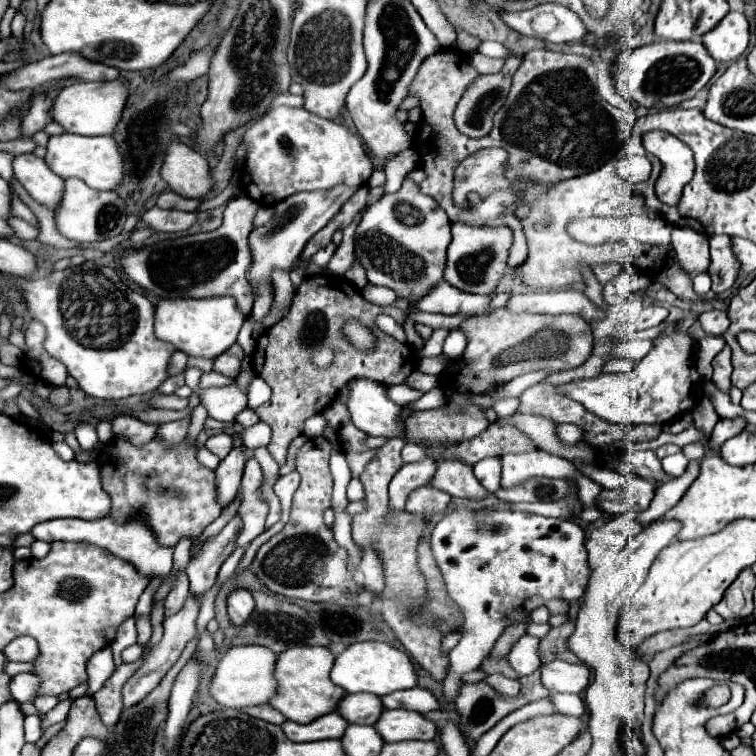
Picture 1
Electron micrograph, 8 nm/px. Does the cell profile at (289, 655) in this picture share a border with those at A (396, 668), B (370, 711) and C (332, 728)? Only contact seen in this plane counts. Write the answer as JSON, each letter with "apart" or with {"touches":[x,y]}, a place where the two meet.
{"A":{"touches":[333,681]},"B":{"touches":[339,701]},"C":{"touches":[312,720]}}

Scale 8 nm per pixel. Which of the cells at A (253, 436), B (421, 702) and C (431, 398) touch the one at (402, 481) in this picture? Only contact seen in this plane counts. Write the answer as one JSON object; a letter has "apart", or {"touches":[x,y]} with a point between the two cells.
{"A":"apart","B":"apart","C":"apart"}

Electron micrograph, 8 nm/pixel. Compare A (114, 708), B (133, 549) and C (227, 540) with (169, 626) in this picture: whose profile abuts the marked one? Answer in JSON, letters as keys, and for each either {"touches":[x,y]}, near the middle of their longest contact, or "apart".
{"A":{"touches":[128,679]},"B":"apart","C":{"touches":[195,594]}}

